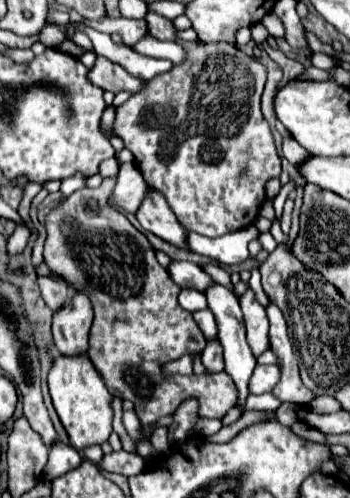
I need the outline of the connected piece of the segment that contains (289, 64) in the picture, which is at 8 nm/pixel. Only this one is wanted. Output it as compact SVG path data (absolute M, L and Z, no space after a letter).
M264 42L261 45L263 51L268 52L270 54L270 58L272 60L276 60L280 66L282 66L282 70L284 70L284 78L282 78L282 82L278 84L278 88L280 86L284 86L288 80L292 80L292 78L298 78L298 76L302 76L304 74L304 64L300 64L298 60L292 60L292 58L288 58L288 56L284 56L280 50L272 50L270 46L268 46L267 42Z

